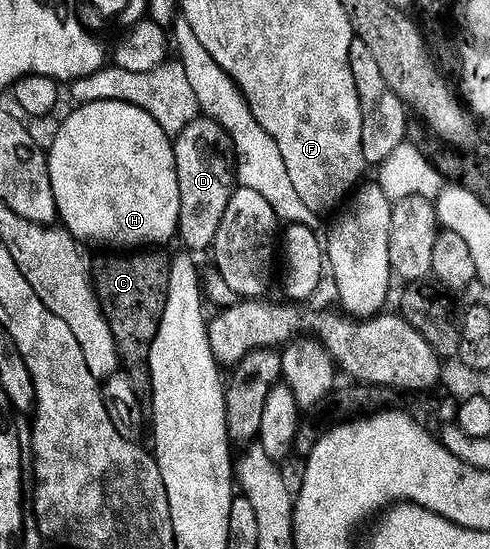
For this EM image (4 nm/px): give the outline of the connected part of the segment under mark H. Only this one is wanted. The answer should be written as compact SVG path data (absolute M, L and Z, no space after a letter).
M96 101L79 104L59 125L46 154L57 218L77 242L120 249L122 245L152 247L177 234L180 212L177 171L171 136L150 113L128 102Z

